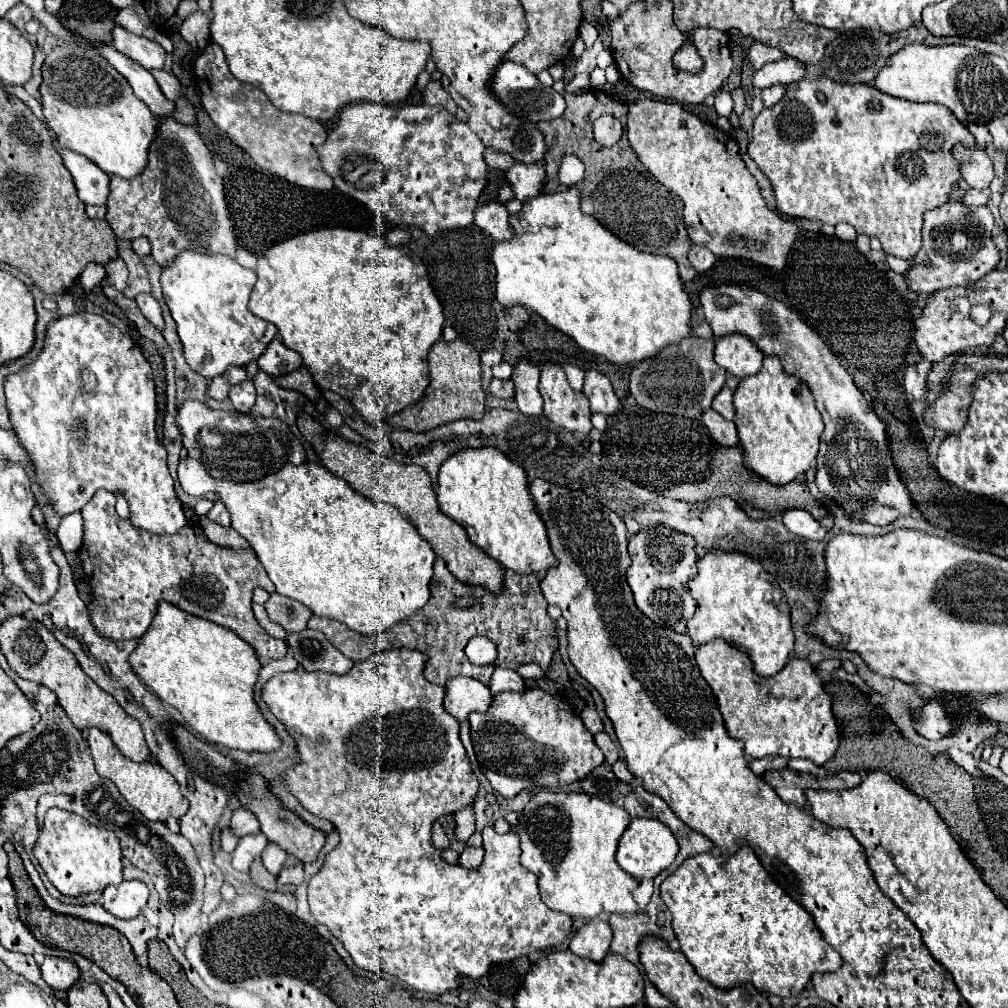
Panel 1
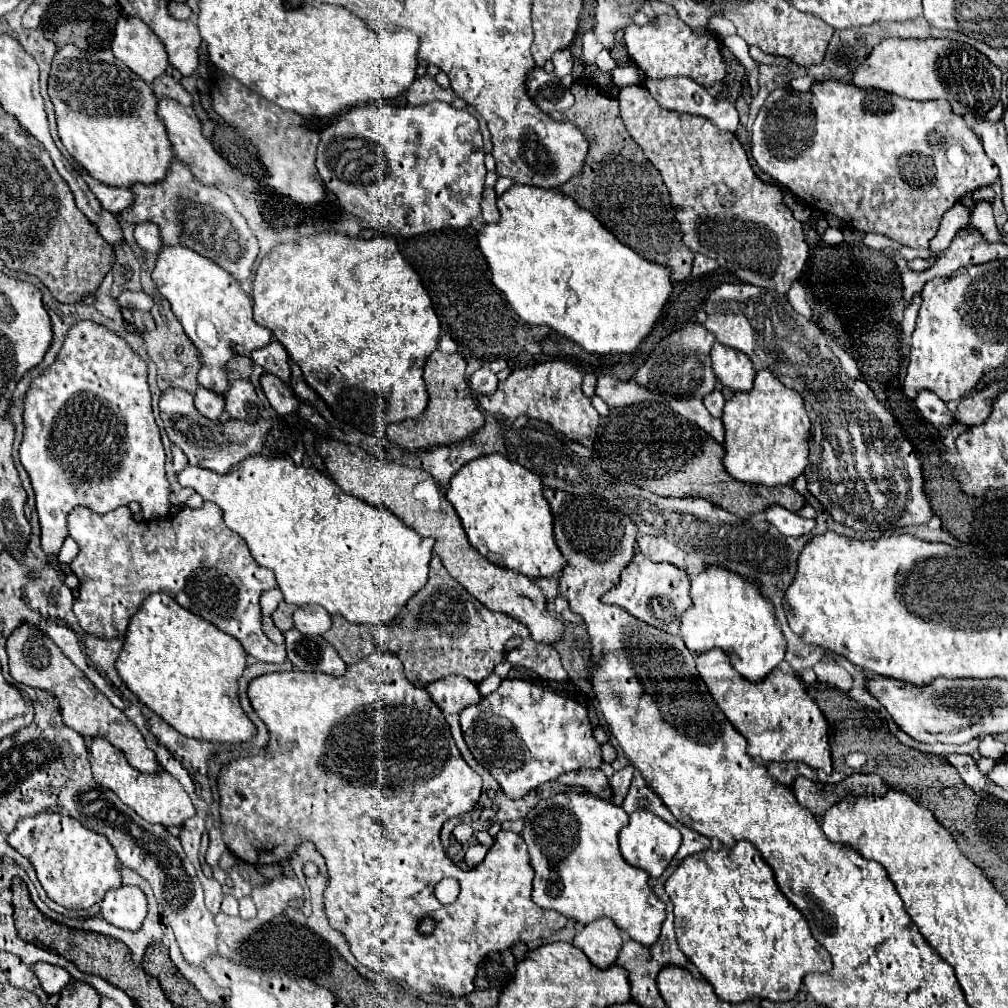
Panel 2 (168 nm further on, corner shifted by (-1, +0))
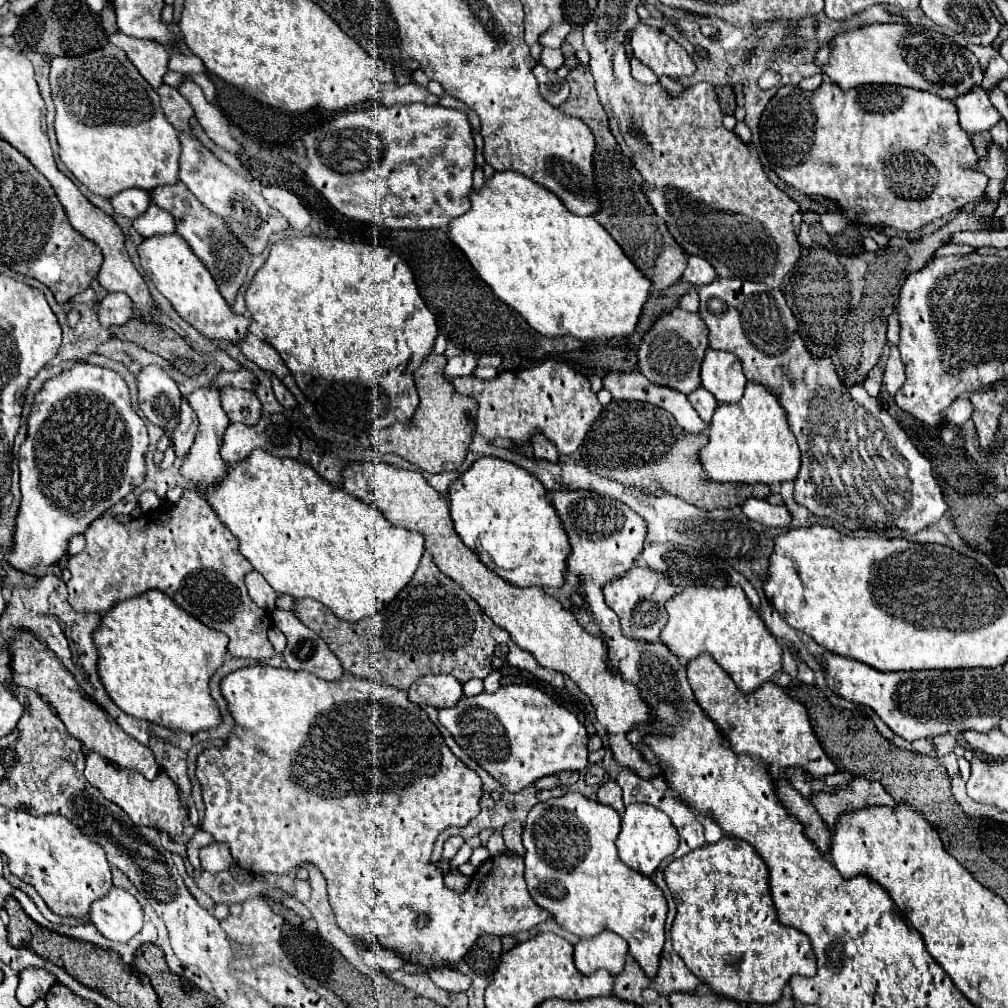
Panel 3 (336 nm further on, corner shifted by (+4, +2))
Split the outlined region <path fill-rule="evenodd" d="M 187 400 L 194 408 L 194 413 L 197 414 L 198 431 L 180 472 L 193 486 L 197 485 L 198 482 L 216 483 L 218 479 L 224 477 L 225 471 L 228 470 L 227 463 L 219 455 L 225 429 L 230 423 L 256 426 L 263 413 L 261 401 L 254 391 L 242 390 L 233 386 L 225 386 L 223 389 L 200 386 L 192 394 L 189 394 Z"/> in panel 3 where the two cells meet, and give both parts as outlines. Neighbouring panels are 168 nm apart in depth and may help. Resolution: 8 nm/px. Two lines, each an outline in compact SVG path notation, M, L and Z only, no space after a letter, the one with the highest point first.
M200 386L192 394L189 394L187 400L194 408L194 413L197 414L198 431L180 472L193 486L197 485L198 482L216 483L218 479L224 477L225 471L228 470L227 463L219 455L219 448L225 429L230 424L230 420L220 404L220 389L215 389L213 386Z
M225 386L220 389L220 404L230 423L256 426L262 417L262 404L254 391Z

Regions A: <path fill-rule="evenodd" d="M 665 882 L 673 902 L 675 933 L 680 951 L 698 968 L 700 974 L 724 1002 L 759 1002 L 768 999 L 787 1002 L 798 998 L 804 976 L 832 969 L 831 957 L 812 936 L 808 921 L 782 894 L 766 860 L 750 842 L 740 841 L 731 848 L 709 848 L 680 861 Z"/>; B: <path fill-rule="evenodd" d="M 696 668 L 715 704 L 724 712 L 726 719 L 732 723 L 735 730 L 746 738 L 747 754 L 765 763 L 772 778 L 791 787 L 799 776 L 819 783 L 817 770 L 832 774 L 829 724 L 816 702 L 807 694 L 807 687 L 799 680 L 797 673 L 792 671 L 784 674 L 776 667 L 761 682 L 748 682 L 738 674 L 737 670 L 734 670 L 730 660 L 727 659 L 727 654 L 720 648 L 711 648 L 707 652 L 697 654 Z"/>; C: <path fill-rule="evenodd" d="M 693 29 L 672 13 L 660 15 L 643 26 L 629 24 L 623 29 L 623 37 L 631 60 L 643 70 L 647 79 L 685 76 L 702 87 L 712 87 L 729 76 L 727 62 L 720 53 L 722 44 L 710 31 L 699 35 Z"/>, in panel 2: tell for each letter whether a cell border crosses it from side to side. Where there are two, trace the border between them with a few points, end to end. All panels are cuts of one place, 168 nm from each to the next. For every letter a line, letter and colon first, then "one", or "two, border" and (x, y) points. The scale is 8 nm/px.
A: one
B: two, border (766, 764), (768, 762), (801, 761), (816, 771)
C: one

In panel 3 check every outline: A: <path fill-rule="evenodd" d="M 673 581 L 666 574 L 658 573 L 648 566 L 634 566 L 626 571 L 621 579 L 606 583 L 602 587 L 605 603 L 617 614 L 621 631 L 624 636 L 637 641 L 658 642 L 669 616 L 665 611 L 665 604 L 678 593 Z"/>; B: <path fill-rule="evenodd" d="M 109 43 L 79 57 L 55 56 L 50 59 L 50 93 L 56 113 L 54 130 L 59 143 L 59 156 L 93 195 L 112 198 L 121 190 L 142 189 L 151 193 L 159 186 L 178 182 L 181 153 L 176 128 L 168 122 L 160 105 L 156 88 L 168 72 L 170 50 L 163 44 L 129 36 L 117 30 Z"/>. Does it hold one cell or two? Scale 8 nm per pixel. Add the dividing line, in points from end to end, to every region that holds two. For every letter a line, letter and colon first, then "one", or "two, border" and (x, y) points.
A: one
B: two, border (109, 43), (118, 47), (142, 77), (155, 89)

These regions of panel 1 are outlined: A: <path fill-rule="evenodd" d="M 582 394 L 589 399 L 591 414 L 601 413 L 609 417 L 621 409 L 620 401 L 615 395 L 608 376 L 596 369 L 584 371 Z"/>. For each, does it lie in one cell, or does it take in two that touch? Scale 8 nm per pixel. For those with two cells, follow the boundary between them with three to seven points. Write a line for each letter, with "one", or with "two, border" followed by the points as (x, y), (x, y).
A: one

